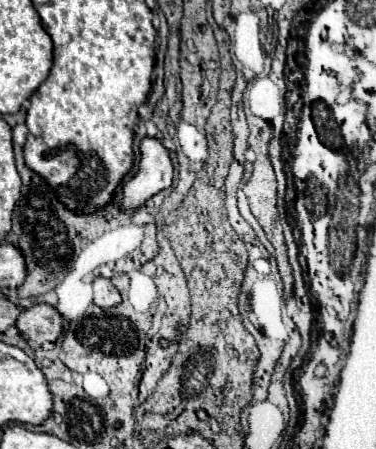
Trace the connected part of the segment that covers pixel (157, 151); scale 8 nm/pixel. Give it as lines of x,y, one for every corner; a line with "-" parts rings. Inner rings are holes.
143,138
143,156
137,174
123,184
123,210
139,208
153,194
171,186
173,162
159,138

